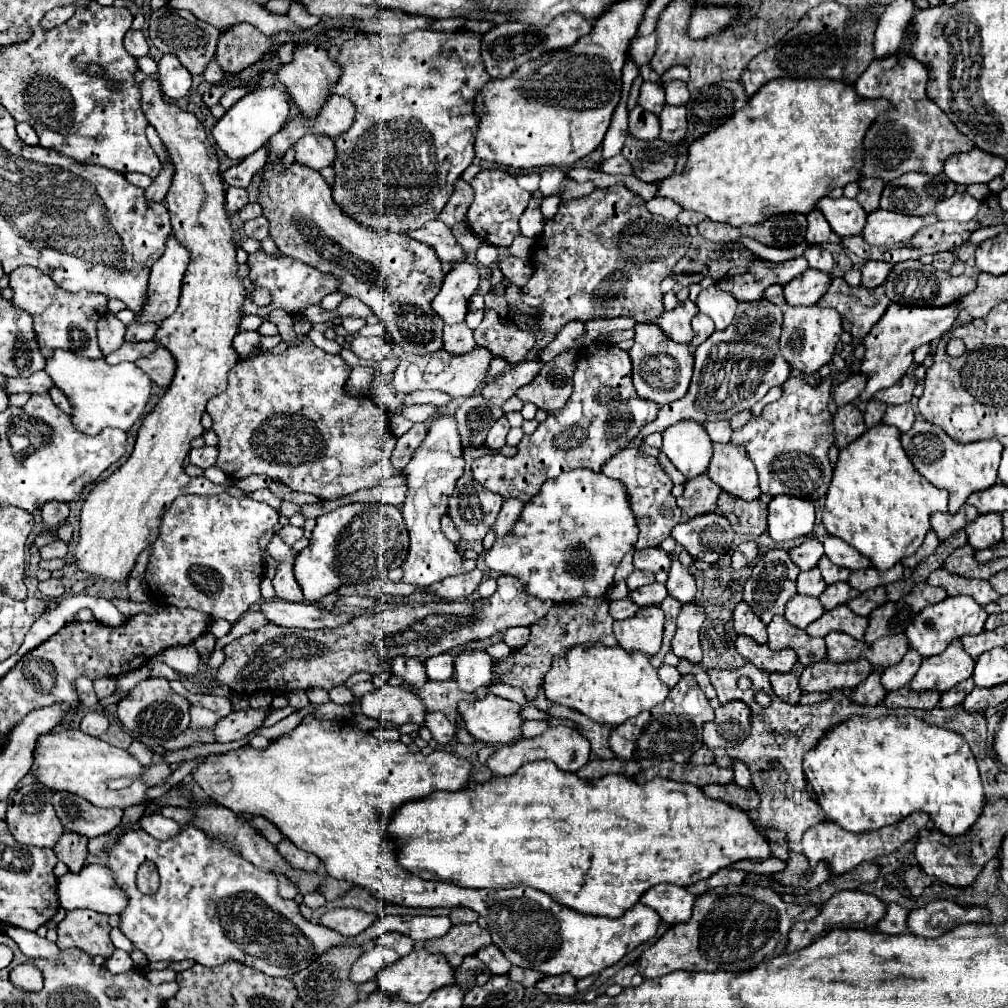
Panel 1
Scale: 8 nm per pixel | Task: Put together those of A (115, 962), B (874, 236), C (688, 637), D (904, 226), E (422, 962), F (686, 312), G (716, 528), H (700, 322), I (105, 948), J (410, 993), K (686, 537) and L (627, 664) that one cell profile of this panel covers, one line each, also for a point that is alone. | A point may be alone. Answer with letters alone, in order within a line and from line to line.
A
B D
C
E J
F
G K
H
I
L

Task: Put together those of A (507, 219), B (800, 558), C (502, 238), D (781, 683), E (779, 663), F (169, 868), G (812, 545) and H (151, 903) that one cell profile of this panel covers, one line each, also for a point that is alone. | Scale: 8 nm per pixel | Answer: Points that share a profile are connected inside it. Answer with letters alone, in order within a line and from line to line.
A C
B G
D
E
F H

